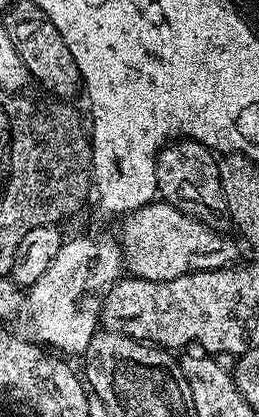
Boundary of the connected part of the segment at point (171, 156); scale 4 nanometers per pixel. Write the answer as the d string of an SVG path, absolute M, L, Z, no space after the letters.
M187 137L161 147L156 155L156 189L163 202L202 221L210 229L227 232L232 227L224 186L220 180L220 165L213 148Z

